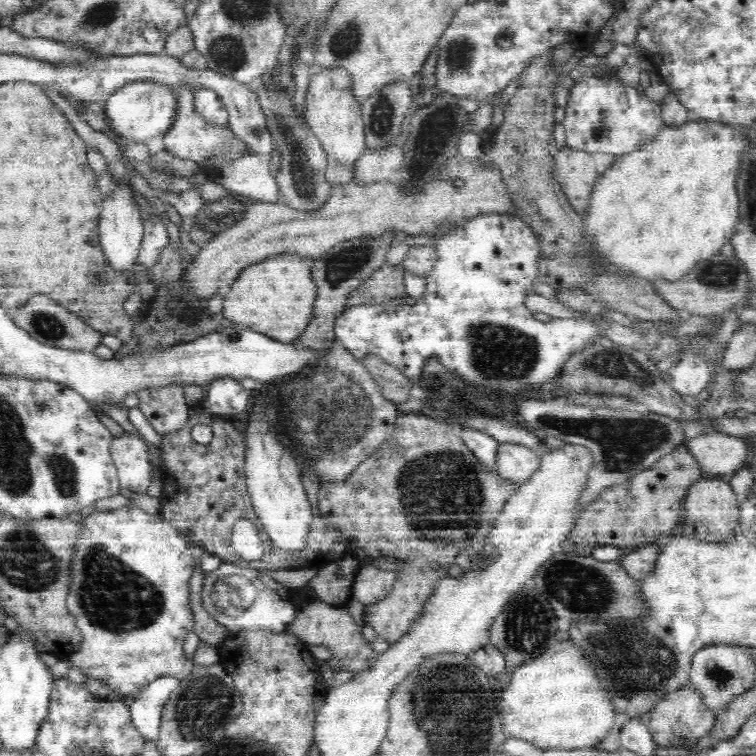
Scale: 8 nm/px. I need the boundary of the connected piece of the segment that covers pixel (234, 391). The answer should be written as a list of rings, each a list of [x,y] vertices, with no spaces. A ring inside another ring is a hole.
[[[218,377],[209,382],[208,395],[199,410],[209,415],[220,415],[224,418],[244,415],[247,411],[251,391],[242,387],[239,379]]]

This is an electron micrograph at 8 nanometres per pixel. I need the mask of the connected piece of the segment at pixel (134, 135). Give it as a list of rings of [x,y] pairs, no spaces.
[[[138,80],[126,86],[120,86],[106,101],[106,115],[111,126],[123,138],[146,145],[150,155],[167,150],[164,146],[164,133],[172,126],[177,113],[175,90],[166,84],[158,84],[153,80]]]

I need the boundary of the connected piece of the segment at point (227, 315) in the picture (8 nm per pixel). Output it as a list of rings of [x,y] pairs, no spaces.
[[[288,252],[288,254],[272,255],[262,262],[247,266],[231,284],[230,291],[224,296],[221,315],[226,320],[231,320],[233,324],[241,324],[250,330],[259,331],[260,334],[279,339],[280,342],[294,342],[307,329],[308,323],[313,318],[315,300],[318,294],[318,286],[311,278],[311,268],[304,265],[301,257]]]

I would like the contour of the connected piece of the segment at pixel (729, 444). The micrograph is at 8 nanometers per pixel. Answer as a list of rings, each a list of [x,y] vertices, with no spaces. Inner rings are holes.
[[[706,432],[690,438],[684,444],[699,460],[700,469],[706,476],[735,473],[747,465],[744,460],[750,456],[746,442],[734,435]]]

